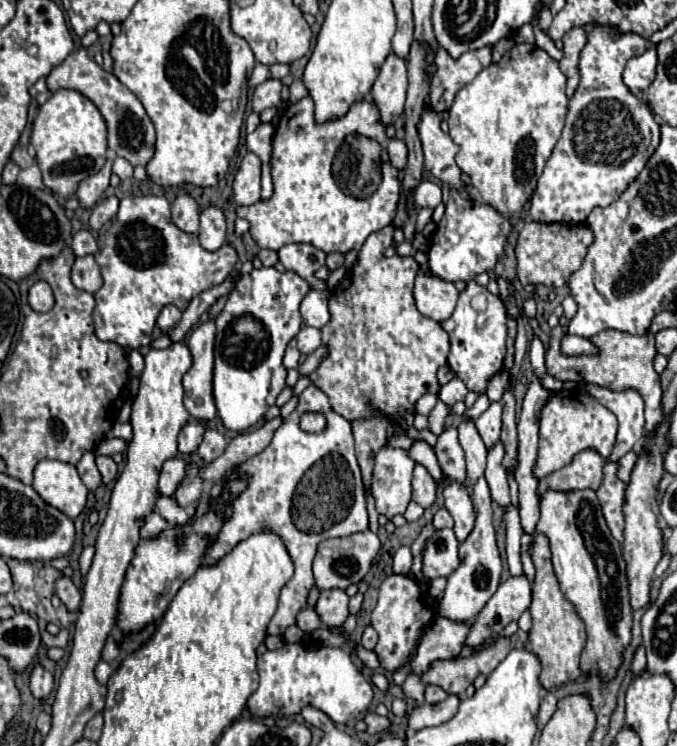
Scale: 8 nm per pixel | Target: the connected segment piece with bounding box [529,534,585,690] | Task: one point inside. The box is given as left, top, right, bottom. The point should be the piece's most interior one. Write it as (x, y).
(558, 635)

